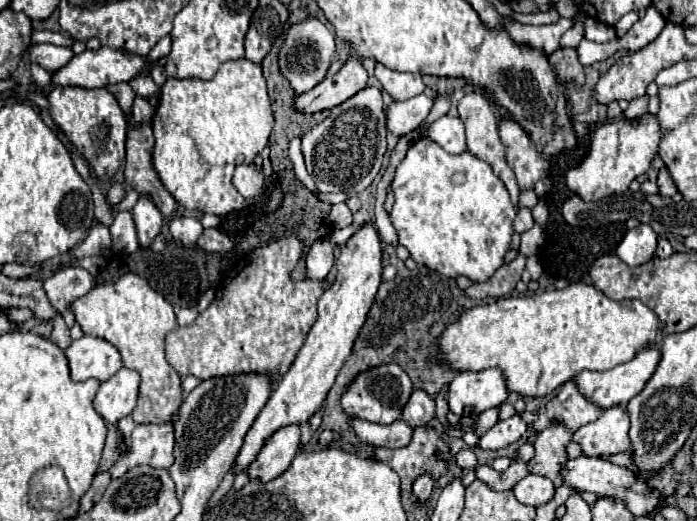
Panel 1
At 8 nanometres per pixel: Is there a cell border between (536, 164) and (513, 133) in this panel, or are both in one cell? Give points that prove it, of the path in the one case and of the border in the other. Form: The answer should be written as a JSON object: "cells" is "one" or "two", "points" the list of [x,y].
{"cells":"one","points":[[523,153]]}

